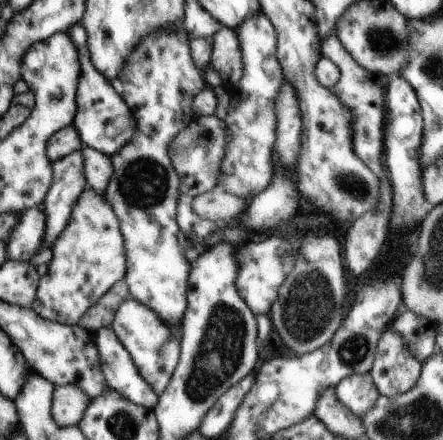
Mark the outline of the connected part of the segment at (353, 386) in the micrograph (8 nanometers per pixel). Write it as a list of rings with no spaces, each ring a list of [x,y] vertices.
[[[369,372],[351,374],[343,378],[335,386],[335,393],[339,401],[342,401],[358,418],[375,405],[380,395]]]

